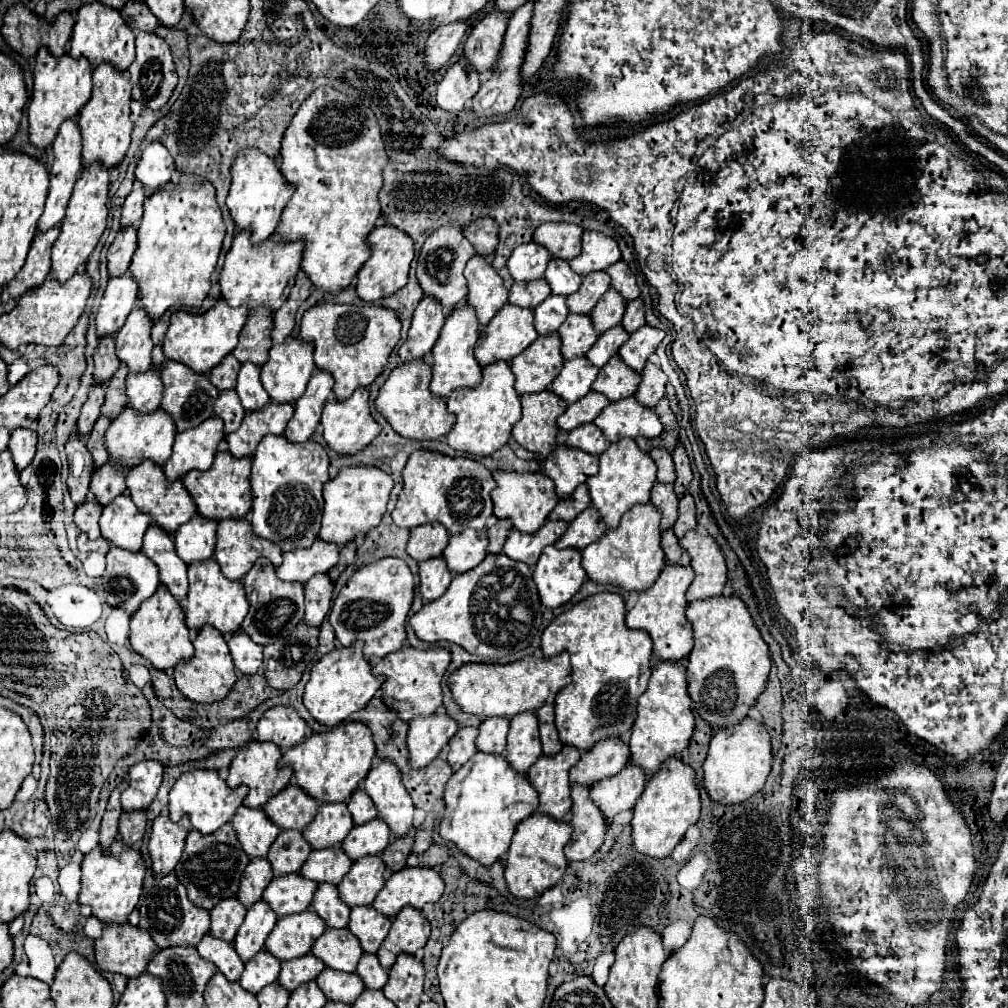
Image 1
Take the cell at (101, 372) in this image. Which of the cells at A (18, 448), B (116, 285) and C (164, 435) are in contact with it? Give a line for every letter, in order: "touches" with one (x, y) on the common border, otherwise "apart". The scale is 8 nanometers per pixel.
A: apart
B: touches (107, 335)
C: apart

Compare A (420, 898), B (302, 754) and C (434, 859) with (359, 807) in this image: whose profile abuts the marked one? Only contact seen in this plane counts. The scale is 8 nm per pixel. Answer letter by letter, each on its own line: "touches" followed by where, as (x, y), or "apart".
A: apart
B: touches (352, 793)
C: apart

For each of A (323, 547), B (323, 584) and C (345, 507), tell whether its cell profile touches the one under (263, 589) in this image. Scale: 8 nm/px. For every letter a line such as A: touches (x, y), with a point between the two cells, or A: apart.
A: touches (286, 580)
B: touches (303, 602)
C: apart

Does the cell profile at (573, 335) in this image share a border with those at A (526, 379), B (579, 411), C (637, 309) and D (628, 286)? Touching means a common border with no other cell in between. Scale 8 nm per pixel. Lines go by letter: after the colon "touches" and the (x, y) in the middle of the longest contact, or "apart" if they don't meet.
A: touches (560, 346)
B: apart
C: apart
D: apart

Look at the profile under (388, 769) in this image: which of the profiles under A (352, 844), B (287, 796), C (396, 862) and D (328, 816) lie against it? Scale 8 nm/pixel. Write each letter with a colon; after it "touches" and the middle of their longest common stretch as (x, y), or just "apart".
A: touches (386, 826)
B: apart
C: touches (401, 836)
D: apart

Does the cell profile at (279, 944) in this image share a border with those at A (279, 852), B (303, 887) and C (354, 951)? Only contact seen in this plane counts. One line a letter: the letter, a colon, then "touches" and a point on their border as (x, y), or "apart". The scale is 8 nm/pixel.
A: apart
B: touches (293, 914)
C: touches (317, 938)

